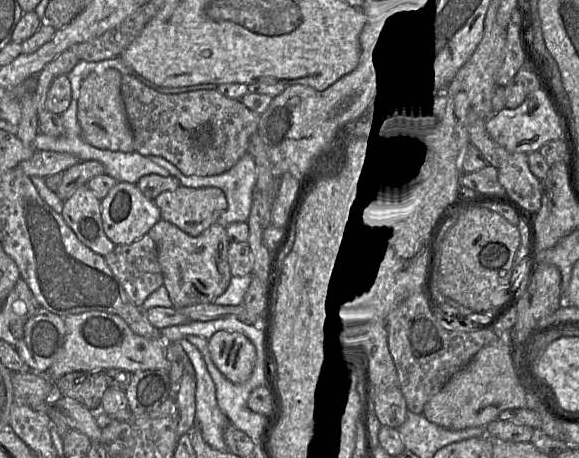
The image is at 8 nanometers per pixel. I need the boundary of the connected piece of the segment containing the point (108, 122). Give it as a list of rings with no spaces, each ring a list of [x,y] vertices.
[[[113,68],[90,73],[82,82],[77,118],[83,140],[103,150],[133,152],[134,137],[121,95],[122,74]]]

